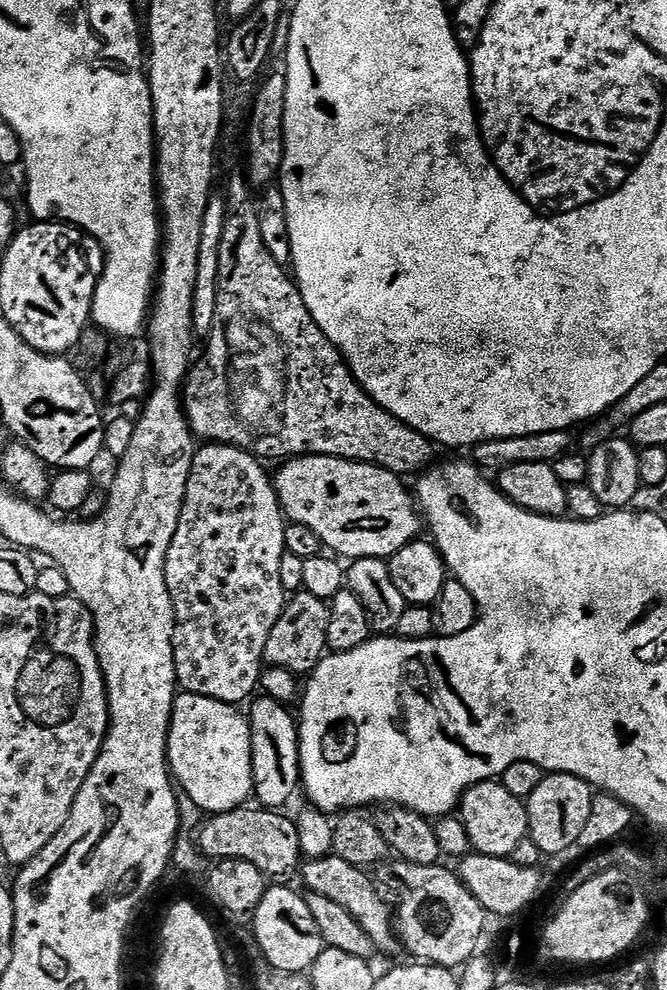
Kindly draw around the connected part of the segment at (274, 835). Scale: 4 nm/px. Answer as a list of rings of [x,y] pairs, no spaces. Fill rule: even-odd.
[[[245,806],[229,812],[209,815],[199,827],[198,845],[205,857],[221,860],[245,860],[254,862],[258,870],[269,881],[284,882],[287,876],[301,871],[302,855],[298,830],[291,815],[283,816],[280,810],[269,810],[263,806]]]

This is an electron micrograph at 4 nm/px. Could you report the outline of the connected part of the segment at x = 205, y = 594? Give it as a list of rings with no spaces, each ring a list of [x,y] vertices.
[[[208,442],[197,447],[190,466],[190,478],[186,482],[186,494],[178,518],[178,530],[174,530],[174,538],[170,542],[170,550],[166,554],[166,566],[164,567],[166,586],[176,615],[174,662],[176,663],[177,685],[190,694],[214,698],[218,702],[233,706],[243,705],[243,700],[246,699],[245,701],[247,701],[257,691],[260,674],[266,664],[264,660],[266,644],[286,605],[286,593],[282,586],[282,558],[286,551],[284,546],[286,517],[283,508],[280,507],[280,499],[276,493],[273,477],[263,467],[267,468],[257,457],[251,456],[248,452],[243,452],[240,448],[235,448],[232,444]]]

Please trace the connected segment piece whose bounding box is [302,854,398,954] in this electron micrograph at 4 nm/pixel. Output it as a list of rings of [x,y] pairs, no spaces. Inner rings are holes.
[[[335,854],[322,857],[320,860],[308,860],[303,865],[302,877],[304,876],[305,889],[314,894],[322,894],[338,906],[346,906],[346,910],[354,916],[355,921],[366,930],[370,942],[374,942],[377,953],[392,952],[398,948],[398,933],[394,923],[394,912],[386,901],[380,897],[381,889],[374,883],[367,871],[362,868],[350,866],[350,862],[342,862]]]

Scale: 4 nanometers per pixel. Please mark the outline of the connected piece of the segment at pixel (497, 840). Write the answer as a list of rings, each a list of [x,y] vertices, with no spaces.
[[[496,778],[464,791],[458,805],[458,817],[469,835],[471,847],[482,856],[510,858],[518,842],[529,839],[527,803],[514,798],[514,794],[510,794],[510,790],[506,790]]]

